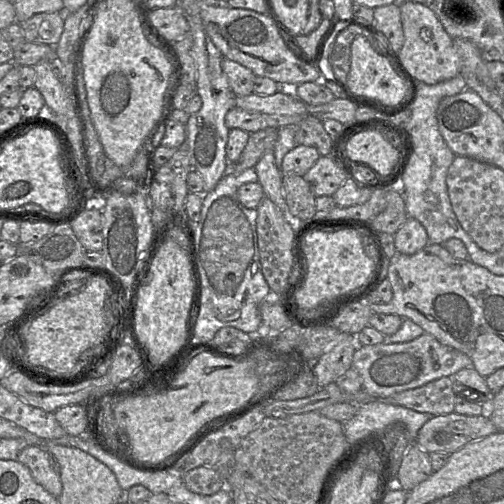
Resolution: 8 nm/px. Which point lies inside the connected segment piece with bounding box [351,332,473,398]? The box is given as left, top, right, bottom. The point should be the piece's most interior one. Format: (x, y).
(388, 368)

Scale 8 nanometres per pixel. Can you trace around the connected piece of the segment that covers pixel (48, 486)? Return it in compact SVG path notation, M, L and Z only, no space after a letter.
M28 445L17 457L26 465L35 481L56 498L62 493L62 482L58 464L44 448Z

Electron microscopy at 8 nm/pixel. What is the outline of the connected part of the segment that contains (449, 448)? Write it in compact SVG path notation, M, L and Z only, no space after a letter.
M455 412L433 416L418 431L416 442L428 453L454 453L466 444L495 433L497 428L484 416Z

